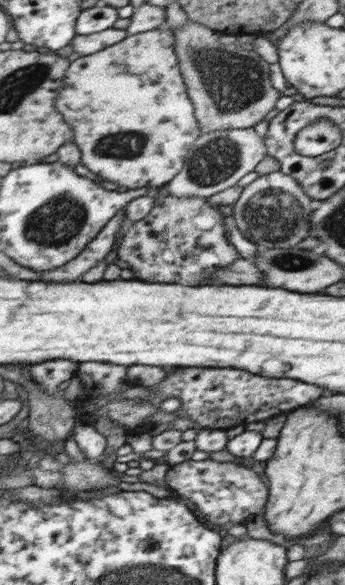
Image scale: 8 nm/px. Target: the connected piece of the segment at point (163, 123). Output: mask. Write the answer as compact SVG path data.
M153 30L127 36L90 57L82 56L70 62L54 105L63 120L72 126L72 140L81 151L80 162L84 167L130 190L158 188L180 173L193 143L201 134L186 88L172 30Z

